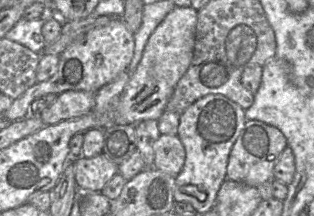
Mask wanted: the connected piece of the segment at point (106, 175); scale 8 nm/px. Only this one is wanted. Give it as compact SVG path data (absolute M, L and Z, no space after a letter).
M103 153L91 158L73 159L75 181L78 190L83 192L101 192L103 187L118 173L118 165L110 161Z

